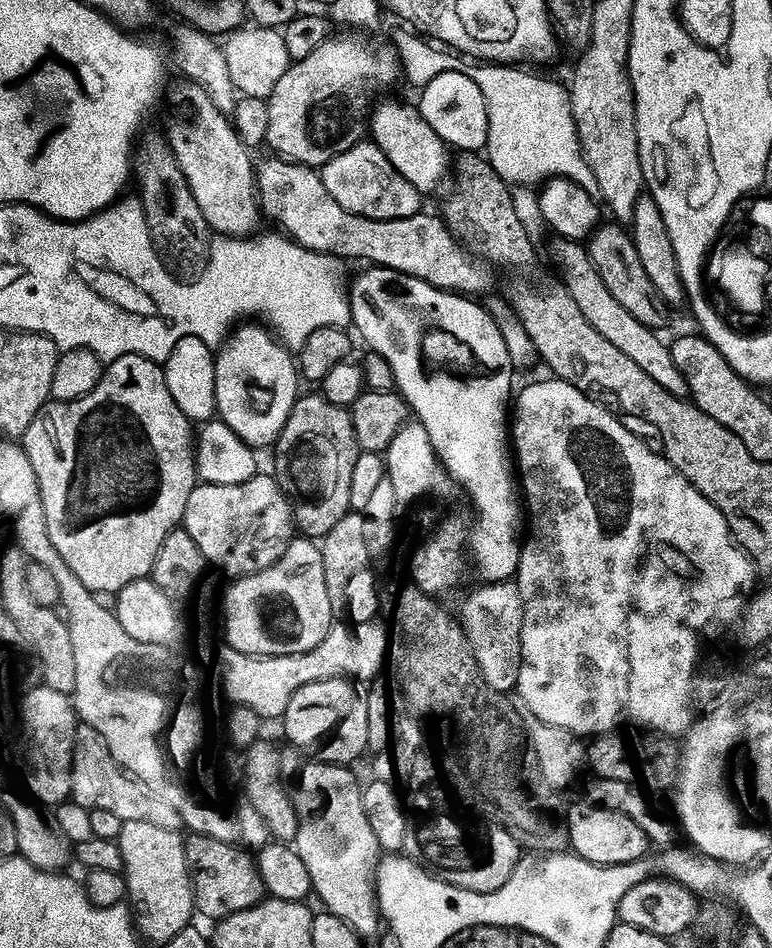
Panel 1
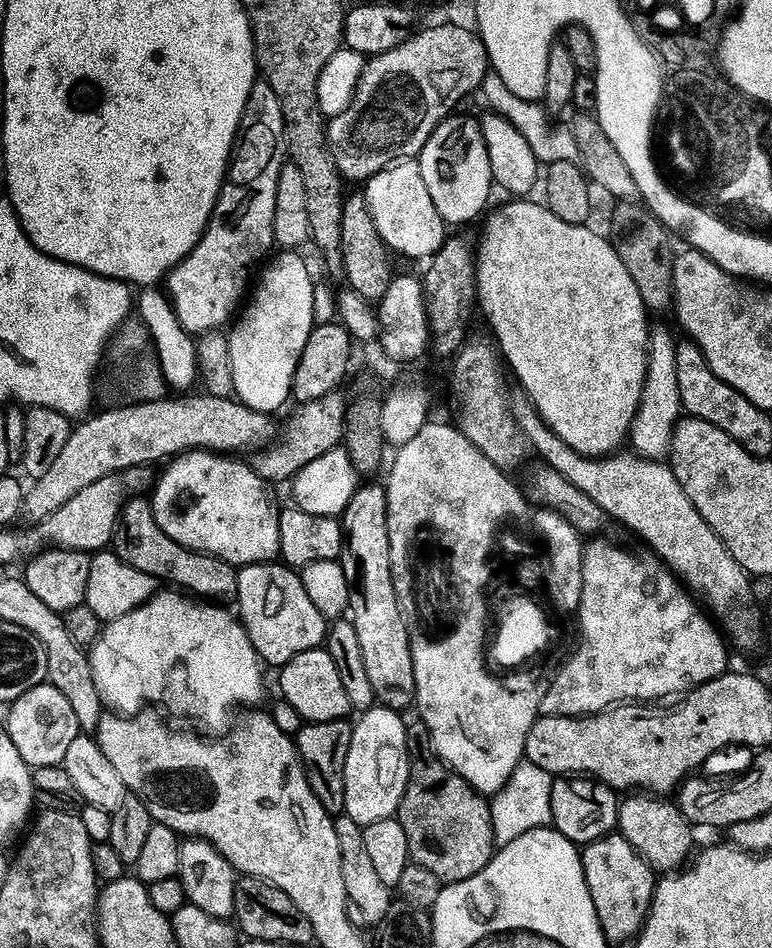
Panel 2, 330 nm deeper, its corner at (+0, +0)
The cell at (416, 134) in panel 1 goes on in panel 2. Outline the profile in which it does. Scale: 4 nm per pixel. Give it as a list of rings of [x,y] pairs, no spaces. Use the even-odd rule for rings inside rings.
[[[512,198],[509,204],[489,211],[483,217],[484,229],[480,232],[480,241],[474,244],[476,254],[476,298],[478,308],[484,311],[492,332],[496,335],[499,355],[503,363],[520,378],[523,391],[536,406],[537,412],[576,452],[583,456],[609,455],[621,447],[620,444],[629,439],[632,420],[640,405],[642,386],[646,378],[646,362],[648,361],[648,333],[650,331],[650,312],[642,302],[642,294],[638,294],[638,286],[634,286],[634,278],[622,266],[622,258],[614,250],[611,239],[607,235],[599,236],[588,224],[571,224],[562,222],[558,214],[554,214],[543,203],[528,200],[532,198]]]

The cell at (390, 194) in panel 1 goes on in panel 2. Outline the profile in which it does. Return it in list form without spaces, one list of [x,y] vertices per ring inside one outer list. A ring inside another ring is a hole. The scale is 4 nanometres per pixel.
[[[405,158],[389,164],[381,172],[368,177],[363,188],[362,195],[368,204],[370,218],[374,218],[374,226],[389,249],[406,256],[430,258],[444,244],[444,219],[438,210],[434,210],[430,190],[426,190],[426,182],[422,182],[420,165],[415,159]]]

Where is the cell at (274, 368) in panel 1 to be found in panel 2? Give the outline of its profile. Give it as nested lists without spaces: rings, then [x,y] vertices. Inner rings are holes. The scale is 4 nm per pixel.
[[[280,250],[263,265],[265,268],[260,281],[257,284],[255,281],[250,299],[235,317],[231,325],[232,332],[227,333],[230,346],[230,370],[234,374],[235,399],[247,408],[253,408],[259,412],[275,413],[275,408],[282,407],[287,400],[290,400],[294,370],[298,366],[302,346],[306,346],[306,338],[314,327],[312,311],[316,308],[316,296],[312,293],[312,276],[308,273],[308,264],[300,255],[301,253],[296,250]]]

